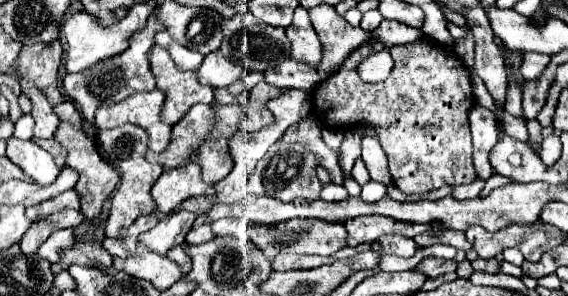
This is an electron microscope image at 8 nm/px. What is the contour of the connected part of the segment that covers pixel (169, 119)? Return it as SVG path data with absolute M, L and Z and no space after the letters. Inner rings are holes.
M153 46L149 54L149 64L155 74L157 88L165 92L161 120L169 126L175 126L191 106L199 102L211 104L215 100L213 88L201 86L197 80L197 72L181 72L165 48Z

